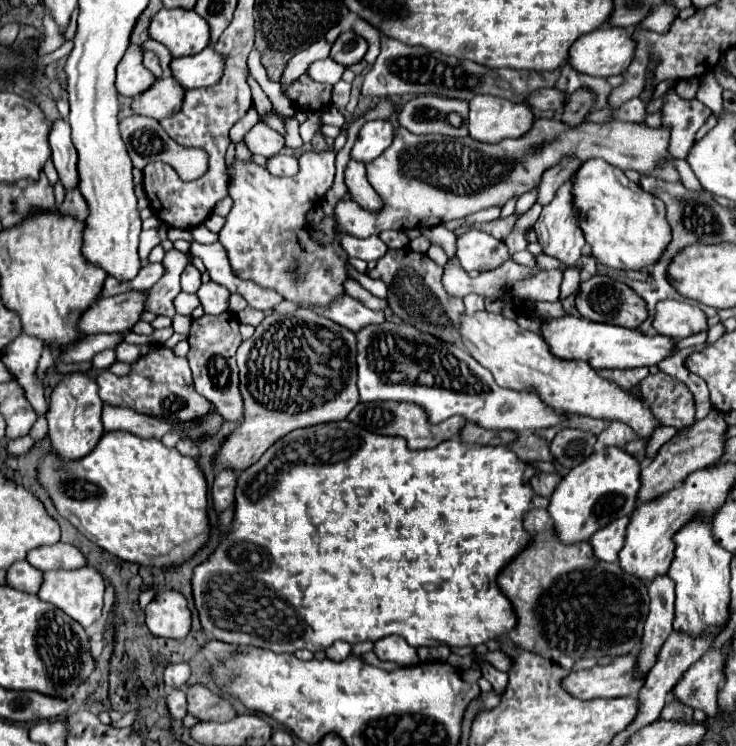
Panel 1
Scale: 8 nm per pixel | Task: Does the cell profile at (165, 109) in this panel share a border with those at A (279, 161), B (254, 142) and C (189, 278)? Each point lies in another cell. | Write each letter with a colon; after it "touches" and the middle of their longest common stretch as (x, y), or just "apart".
A: apart
B: apart
C: apart

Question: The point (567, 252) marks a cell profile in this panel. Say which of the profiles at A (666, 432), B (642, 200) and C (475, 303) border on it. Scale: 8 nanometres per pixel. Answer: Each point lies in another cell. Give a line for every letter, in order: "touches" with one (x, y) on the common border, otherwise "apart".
A: apart
B: touches (577, 211)
C: apart

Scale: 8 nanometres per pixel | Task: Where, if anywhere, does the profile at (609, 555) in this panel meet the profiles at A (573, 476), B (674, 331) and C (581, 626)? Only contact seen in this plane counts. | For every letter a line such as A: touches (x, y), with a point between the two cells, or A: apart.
A: touches (607, 524)
B: apart
C: touches (597, 557)

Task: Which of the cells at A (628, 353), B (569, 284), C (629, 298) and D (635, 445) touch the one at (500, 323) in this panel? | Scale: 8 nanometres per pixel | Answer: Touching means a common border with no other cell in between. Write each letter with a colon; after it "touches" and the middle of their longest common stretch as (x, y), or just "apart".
A: touches (565, 359)
B: apart
C: apart
D: touches (630, 426)

